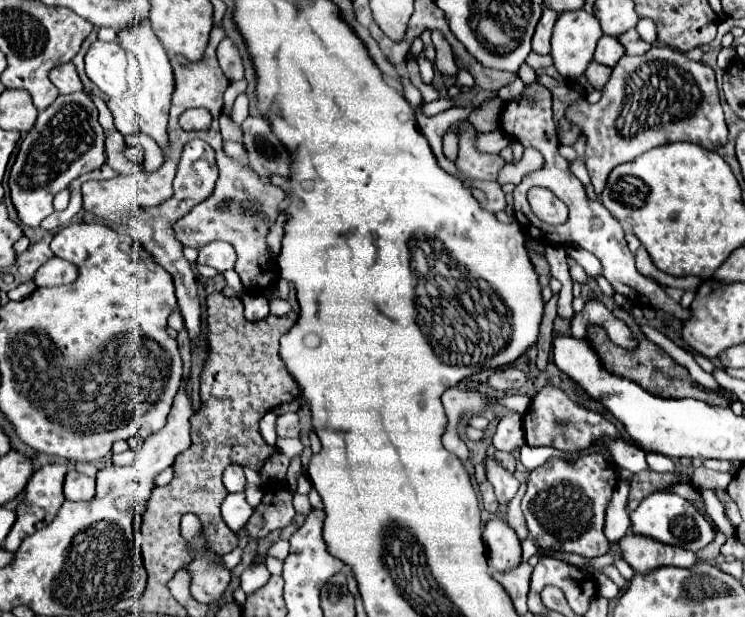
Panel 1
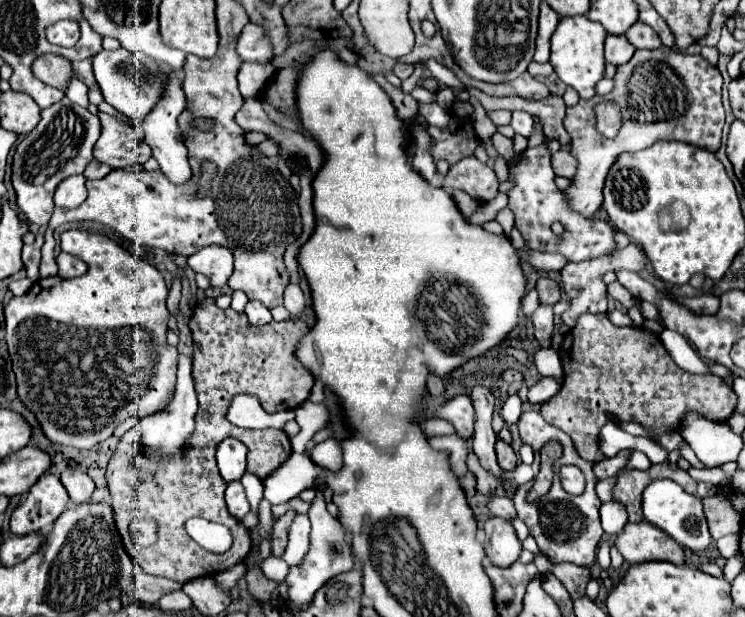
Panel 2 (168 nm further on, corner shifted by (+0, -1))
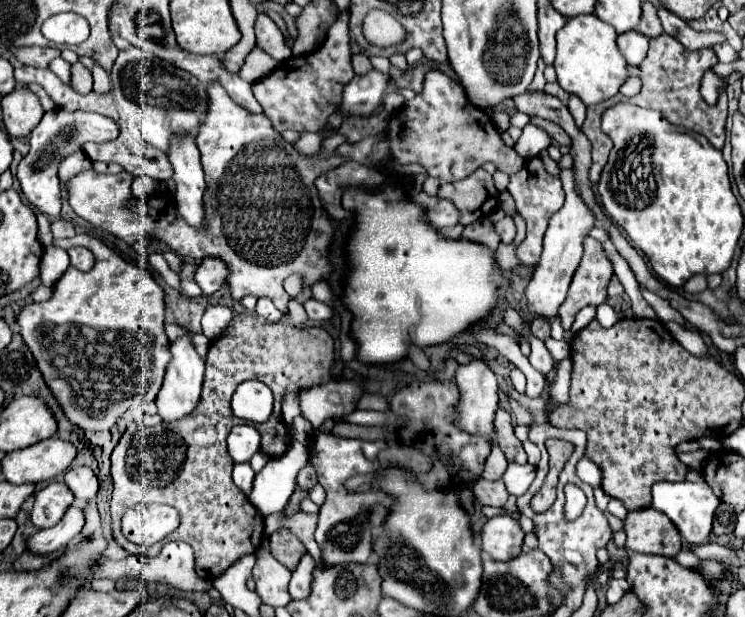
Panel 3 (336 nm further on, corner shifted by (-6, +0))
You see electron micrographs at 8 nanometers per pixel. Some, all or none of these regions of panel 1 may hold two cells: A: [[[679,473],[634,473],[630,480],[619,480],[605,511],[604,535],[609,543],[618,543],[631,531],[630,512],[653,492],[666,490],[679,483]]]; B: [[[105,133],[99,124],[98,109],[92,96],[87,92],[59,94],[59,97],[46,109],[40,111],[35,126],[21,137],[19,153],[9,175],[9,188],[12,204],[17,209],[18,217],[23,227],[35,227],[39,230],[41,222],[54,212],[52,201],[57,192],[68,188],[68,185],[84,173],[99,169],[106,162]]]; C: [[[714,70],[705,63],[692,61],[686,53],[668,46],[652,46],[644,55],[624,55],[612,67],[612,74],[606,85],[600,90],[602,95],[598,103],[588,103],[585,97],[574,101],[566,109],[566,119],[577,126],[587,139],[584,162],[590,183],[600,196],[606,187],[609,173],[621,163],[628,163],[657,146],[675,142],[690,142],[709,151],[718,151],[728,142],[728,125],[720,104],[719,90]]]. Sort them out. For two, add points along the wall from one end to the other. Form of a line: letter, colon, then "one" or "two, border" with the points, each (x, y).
A: two, border (627, 481), (629, 488), (627, 510), (629, 512)
B: one
C: one

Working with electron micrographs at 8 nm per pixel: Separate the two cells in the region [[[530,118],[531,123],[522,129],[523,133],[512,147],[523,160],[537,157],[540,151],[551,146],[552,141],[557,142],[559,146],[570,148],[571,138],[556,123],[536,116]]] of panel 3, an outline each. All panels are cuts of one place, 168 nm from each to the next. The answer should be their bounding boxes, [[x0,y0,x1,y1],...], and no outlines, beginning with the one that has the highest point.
[[530,116,571,148],[512,123,552,160]]

